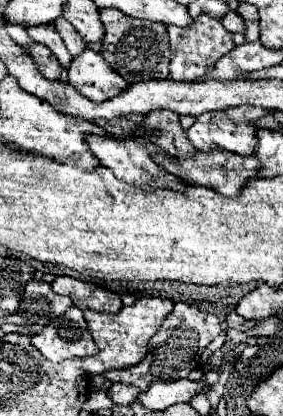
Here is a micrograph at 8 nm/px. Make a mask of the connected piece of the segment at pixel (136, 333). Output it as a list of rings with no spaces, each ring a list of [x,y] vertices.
[[[140,297],[134,305],[122,307],[120,313],[98,313],[92,309],[84,311],[84,317],[88,321],[88,329],[94,337],[94,343],[98,345],[98,355],[84,357],[82,367],[88,375],[100,375],[108,369],[124,369],[134,363],[140,363],[148,353],[148,341],[158,331],[160,323],[166,319],[166,315],[172,311],[174,303],[166,297]]]

